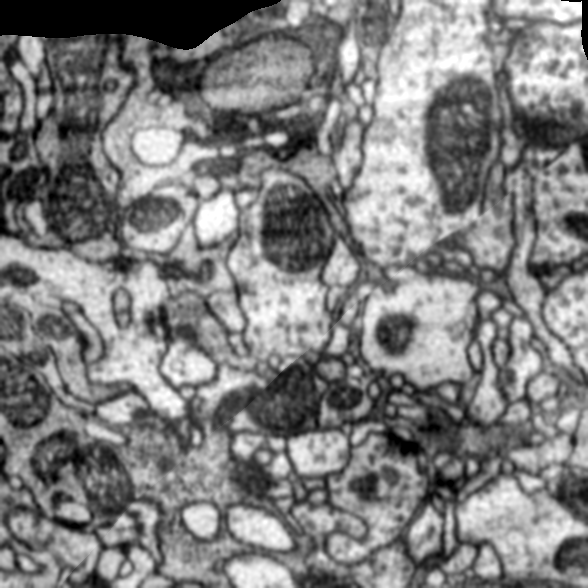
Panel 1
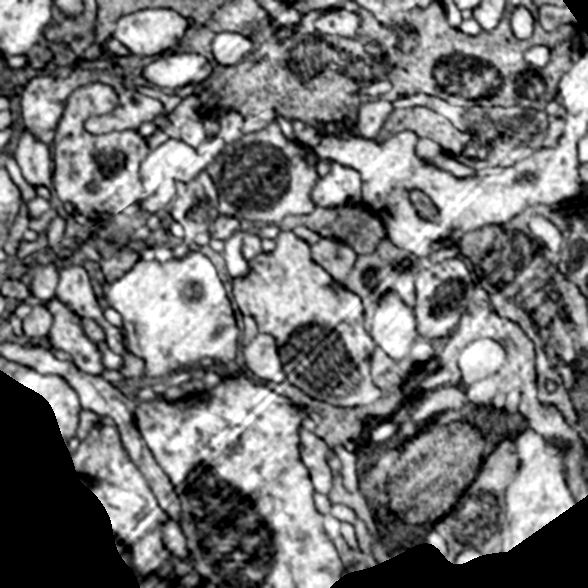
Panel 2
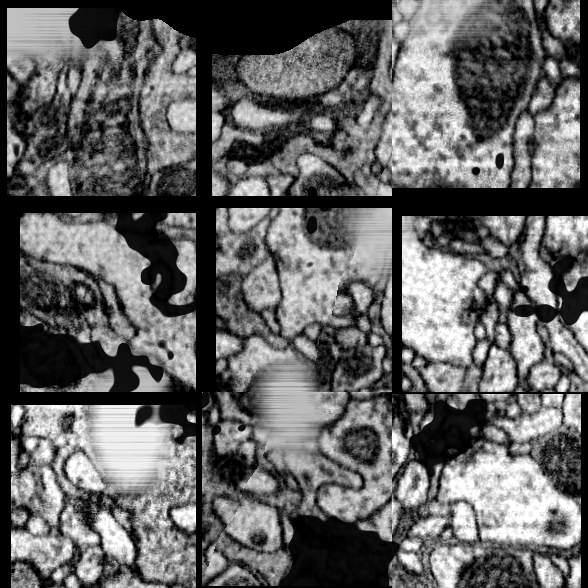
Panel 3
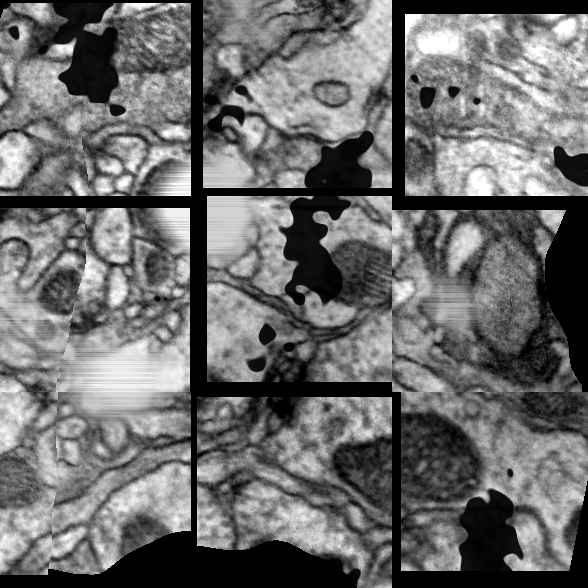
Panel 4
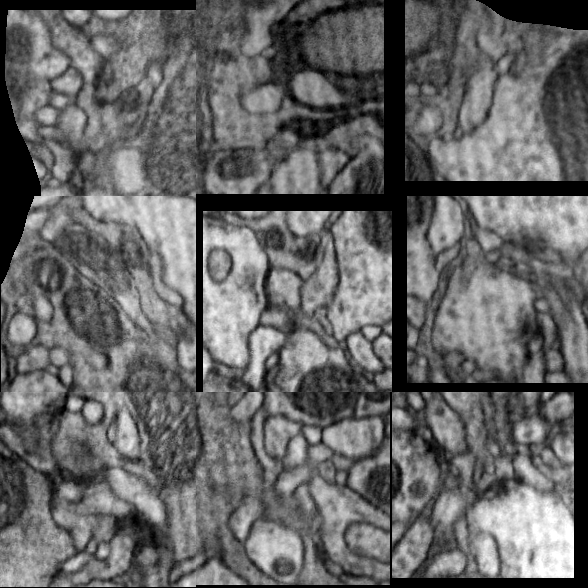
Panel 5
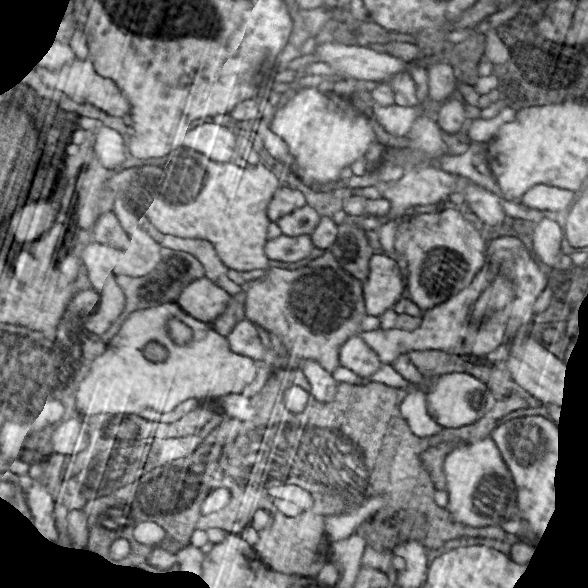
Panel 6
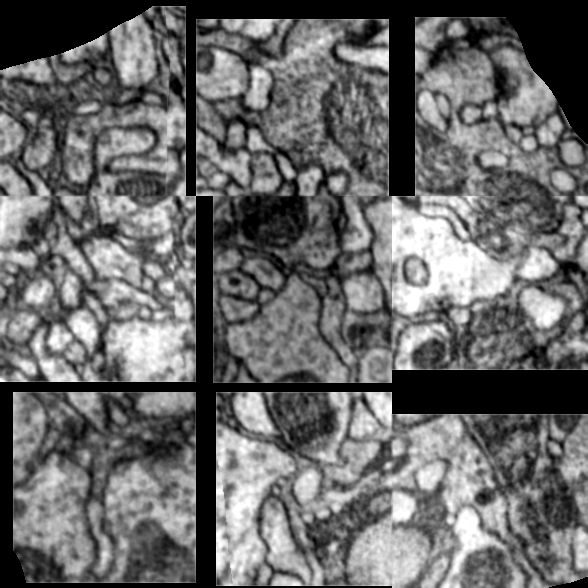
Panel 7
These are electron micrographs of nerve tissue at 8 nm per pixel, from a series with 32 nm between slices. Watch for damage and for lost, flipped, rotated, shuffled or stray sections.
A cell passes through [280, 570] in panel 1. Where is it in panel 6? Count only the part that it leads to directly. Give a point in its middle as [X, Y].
[456, 399]

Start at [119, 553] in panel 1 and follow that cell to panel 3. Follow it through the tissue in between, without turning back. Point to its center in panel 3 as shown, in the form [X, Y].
[91, 566]

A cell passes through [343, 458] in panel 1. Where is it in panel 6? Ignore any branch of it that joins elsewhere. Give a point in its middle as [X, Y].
[383, 288]

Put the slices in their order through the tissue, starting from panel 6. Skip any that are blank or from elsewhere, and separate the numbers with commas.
6, 7, 5, 4, 3, 2, 1

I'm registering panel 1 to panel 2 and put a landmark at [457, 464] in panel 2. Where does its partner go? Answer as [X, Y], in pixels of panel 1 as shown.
[231, 70]

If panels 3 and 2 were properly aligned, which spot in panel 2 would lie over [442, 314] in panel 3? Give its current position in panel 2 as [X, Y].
[158, 312]

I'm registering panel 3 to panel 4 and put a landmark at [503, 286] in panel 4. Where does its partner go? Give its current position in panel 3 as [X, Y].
[286, 68]

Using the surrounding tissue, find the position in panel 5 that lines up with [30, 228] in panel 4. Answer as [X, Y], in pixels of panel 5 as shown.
[331, 523]

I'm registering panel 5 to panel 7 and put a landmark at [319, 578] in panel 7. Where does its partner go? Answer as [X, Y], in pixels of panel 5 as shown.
[460, 32]

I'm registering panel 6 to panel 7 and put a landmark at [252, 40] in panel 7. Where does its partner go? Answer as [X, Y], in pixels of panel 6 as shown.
[456, 448]

